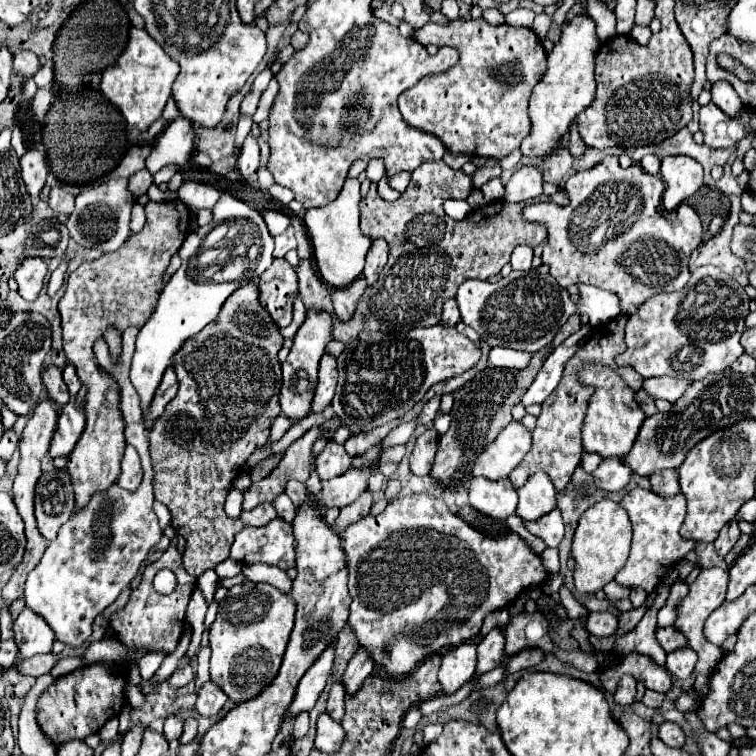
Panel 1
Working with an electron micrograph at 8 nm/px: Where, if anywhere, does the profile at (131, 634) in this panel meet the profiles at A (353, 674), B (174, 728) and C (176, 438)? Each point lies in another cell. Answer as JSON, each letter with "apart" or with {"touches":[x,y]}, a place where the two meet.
{"A":"apart","B":"apart","C":{"touches":[186,569]}}

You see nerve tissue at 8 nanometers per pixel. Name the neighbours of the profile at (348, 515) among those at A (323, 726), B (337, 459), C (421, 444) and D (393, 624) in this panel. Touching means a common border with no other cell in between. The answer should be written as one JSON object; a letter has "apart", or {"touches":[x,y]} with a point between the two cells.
{"A":"apart","B":"apart","C":"apart","D":{"touches":[353,522]}}

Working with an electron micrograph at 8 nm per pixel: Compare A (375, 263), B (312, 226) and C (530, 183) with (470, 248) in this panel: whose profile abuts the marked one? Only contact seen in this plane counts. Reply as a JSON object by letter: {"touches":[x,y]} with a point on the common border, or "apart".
{"A":{"touches":[387,257]},"B":{"touches":[359,221]},"C":{"touches":[512,201]}}

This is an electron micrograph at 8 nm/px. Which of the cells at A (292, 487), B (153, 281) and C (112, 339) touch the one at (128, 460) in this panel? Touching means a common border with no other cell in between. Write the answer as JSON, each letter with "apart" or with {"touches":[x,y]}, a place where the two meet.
{"A":"apart","B":{"touches":[120,463]},"C":"apart"}

